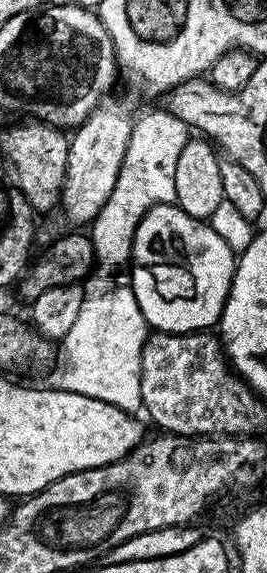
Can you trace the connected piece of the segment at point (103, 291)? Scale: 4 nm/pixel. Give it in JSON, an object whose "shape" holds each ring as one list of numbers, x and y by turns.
{"shape":[[160,109,141,116,136,123,134,120,129,130,129,147,125,149,125,161,117,183,113,185,113,193,89,227,95,265,82,284,83,300,77,321,61,341,63,367,56,366,50,372,49,383,57,390,84,394,115,405,117,409,135,413,143,405,141,353,145,324,129,282,131,242,141,217,149,208,175,203,177,159,187,144,189,128,170,111]]}

